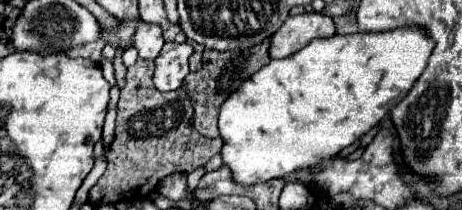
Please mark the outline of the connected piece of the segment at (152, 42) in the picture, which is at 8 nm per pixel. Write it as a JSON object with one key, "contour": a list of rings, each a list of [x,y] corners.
{"contour":[[[139,24],[137,32],[135,32],[135,48],[139,52],[139,58],[145,60],[155,60],[157,54],[161,52],[165,40],[161,36],[159,26],[155,24]]]}

